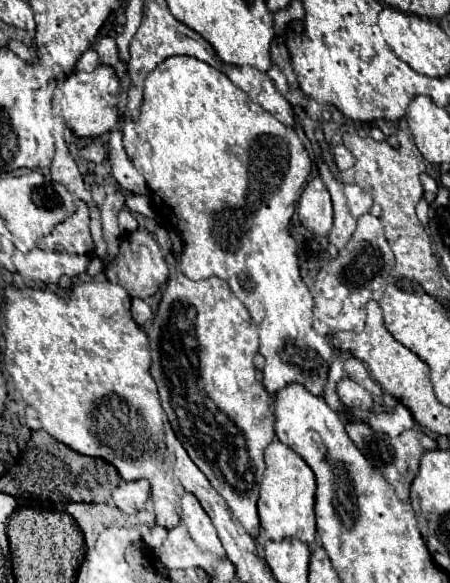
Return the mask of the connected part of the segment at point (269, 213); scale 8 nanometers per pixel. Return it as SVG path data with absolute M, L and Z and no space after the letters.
M169 57L163 63L159 63L147 77L143 83L143 105L141 105L141 115L139 121L125 121L123 125L123 145L127 155L131 157L135 169L145 177L149 193L151 193L151 201L159 213L161 219L165 219L173 229L177 229L181 233L183 239L183 255L179 259L181 263L181 271L185 277L199 281L199 279L209 279L209 277L219 277L223 281L229 283L231 291L235 293L235 297L249 309L251 319L255 321L257 329L259 329L259 353L265 357L265 367L263 367L263 385L267 389L269 395L275 395L279 389L287 387L289 383L299 383L303 385L311 395L315 397L323 397L325 385L327 385L327 371L331 365L331 357L333 357L333 349L331 345L325 341L325 337L317 335L311 327L311 319L313 319L313 297L307 289L307 285L303 283L301 275L299 275L299 265L297 265L297 255L295 255L295 239L289 233L289 221L291 215L295 211L295 203L303 191L303 185L307 183L307 177L311 173L311 157L309 151L305 149L303 141L299 139L297 131L293 127L285 127L283 123L279 123L271 113L267 113L261 105L251 103L251 99L239 89L235 87L227 75L223 75L221 71L213 69L211 65L195 59L195 57Z

